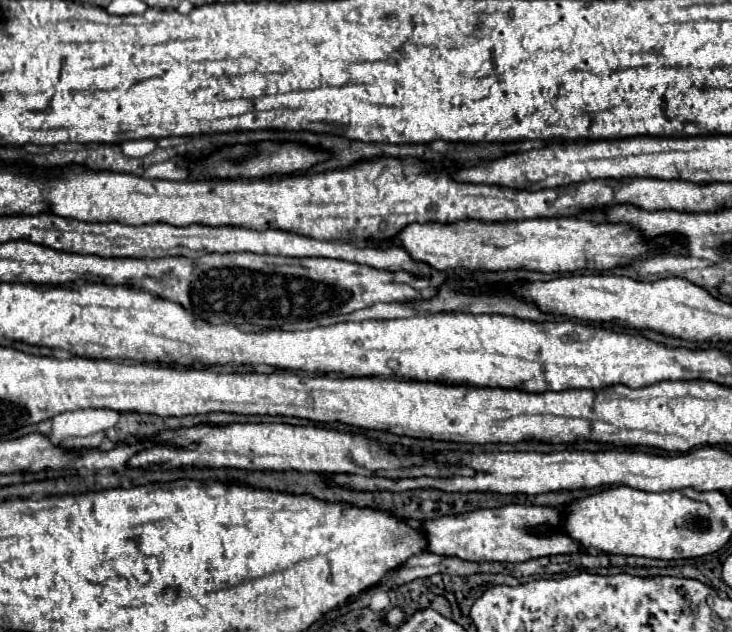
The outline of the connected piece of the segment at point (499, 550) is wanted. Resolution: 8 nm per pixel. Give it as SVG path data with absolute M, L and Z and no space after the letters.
M505 505L497 509L477 509L471 513L461 513L461 515L447 515L447 517L437 517L437 519L427 519L419 527L425 533L427 539L427 553L435 553L441 557L459 557L463 561L501 561L501 563L521 563L537 557L551 557L559 553L577 553L579 543L573 541L567 535L553 533L549 537L535 537L529 533L529 527L537 527L543 523L559 525L561 523L561 511L553 507L527 507L527 505Z

